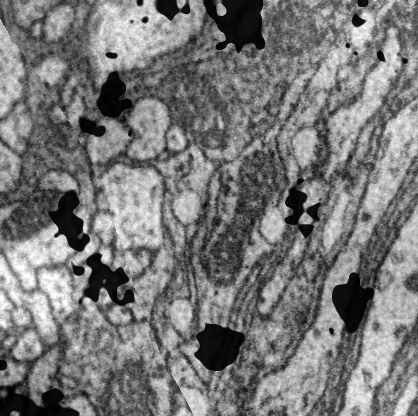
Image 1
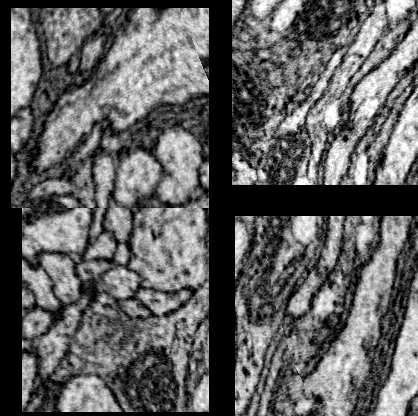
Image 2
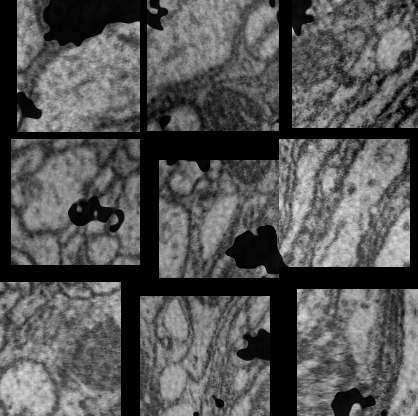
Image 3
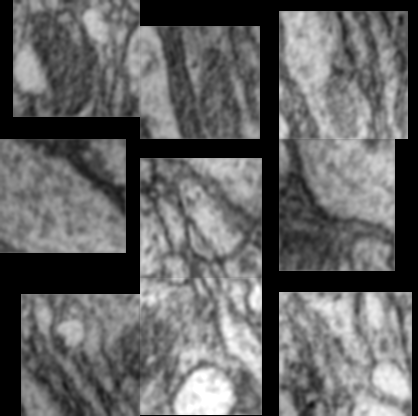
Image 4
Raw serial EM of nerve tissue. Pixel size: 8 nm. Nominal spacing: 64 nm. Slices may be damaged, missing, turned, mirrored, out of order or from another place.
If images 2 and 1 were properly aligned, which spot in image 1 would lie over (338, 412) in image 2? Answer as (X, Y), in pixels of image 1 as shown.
(307, 395)

